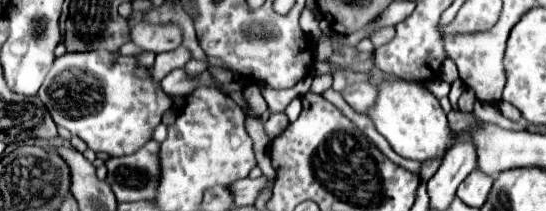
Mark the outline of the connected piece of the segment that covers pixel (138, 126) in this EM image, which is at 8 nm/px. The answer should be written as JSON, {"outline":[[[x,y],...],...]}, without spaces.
{"outline":[[[99,49],[91,53],[65,53],[53,63],[37,95],[53,121],[69,129],[71,135],[81,137],[95,153],[131,155],[151,141],[163,113],[173,107],[171,95],[153,81],[151,73],[143,81],[135,77],[139,67],[135,57],[103,53]]]}

